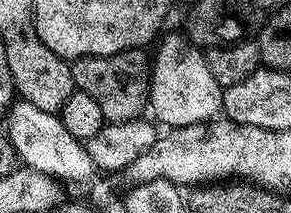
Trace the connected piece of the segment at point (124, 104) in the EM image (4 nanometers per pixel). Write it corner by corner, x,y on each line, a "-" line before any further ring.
127,49
105,57
77,57
71,62
72,84
79,92
90,95
102,110
105,122
135,121
149,104
150,57
144,49

